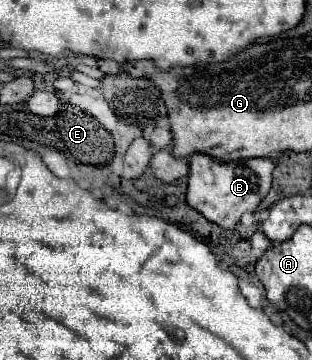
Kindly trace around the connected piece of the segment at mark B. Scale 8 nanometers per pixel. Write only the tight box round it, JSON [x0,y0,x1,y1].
[187,154,275,228]

